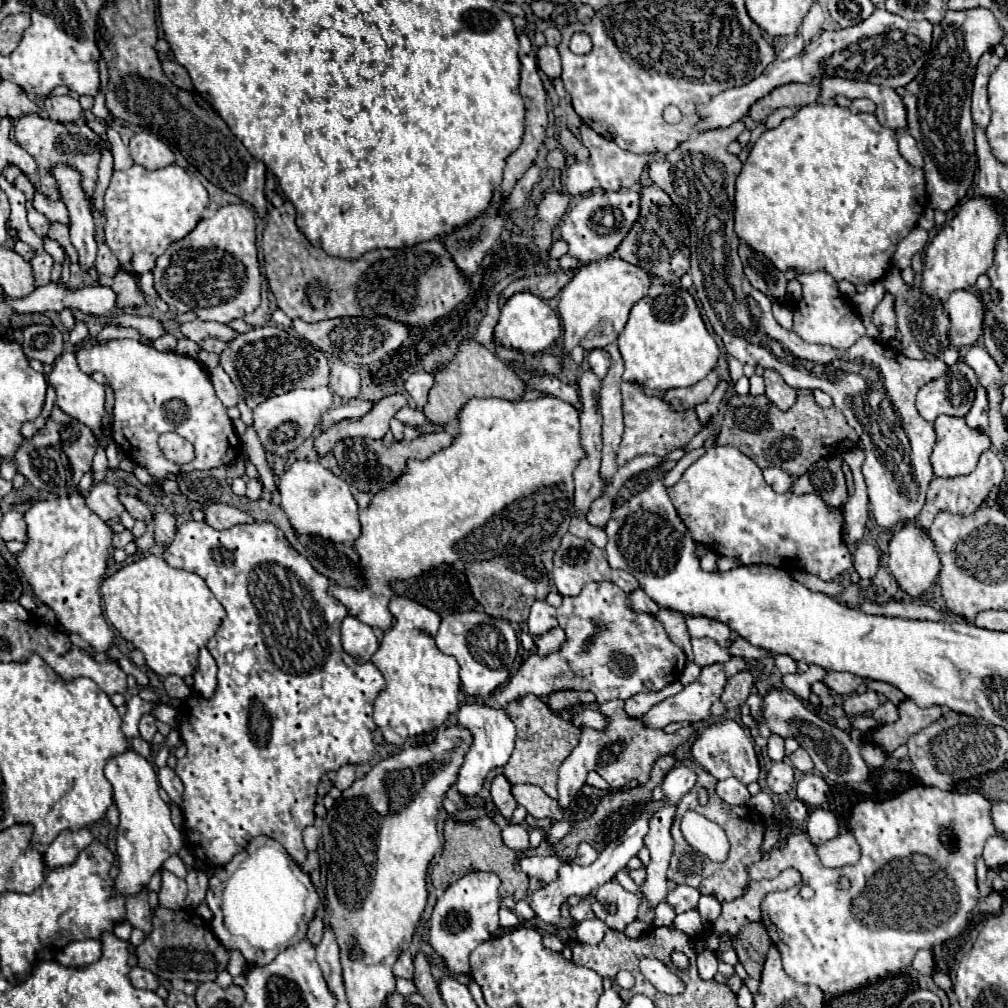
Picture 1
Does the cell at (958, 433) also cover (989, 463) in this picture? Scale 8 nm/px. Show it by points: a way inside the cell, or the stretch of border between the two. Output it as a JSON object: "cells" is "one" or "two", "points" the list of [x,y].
{"cells":"two","points":[[935,476],[946,478],[968,475],[978,466],[982,453],[991,448]]}

